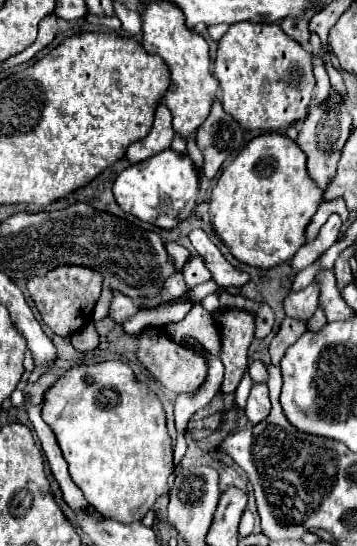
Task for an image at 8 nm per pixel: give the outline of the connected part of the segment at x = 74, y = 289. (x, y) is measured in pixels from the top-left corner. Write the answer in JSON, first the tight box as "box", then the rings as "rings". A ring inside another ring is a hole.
{"box":[27,265,103,337],"rings":[[[59,265],[51,269],[47,275],[33,277],[27,281],[29,295],[35,307],[39,309],[43,321],[49,325],[49,329],[55,335],[61,335],[61,337],[69,337],[81,327],[85,327],[85,323],[91,317],[93,305],[101,295],[101,287],[103,287],[101,275],[83,265]]]}

